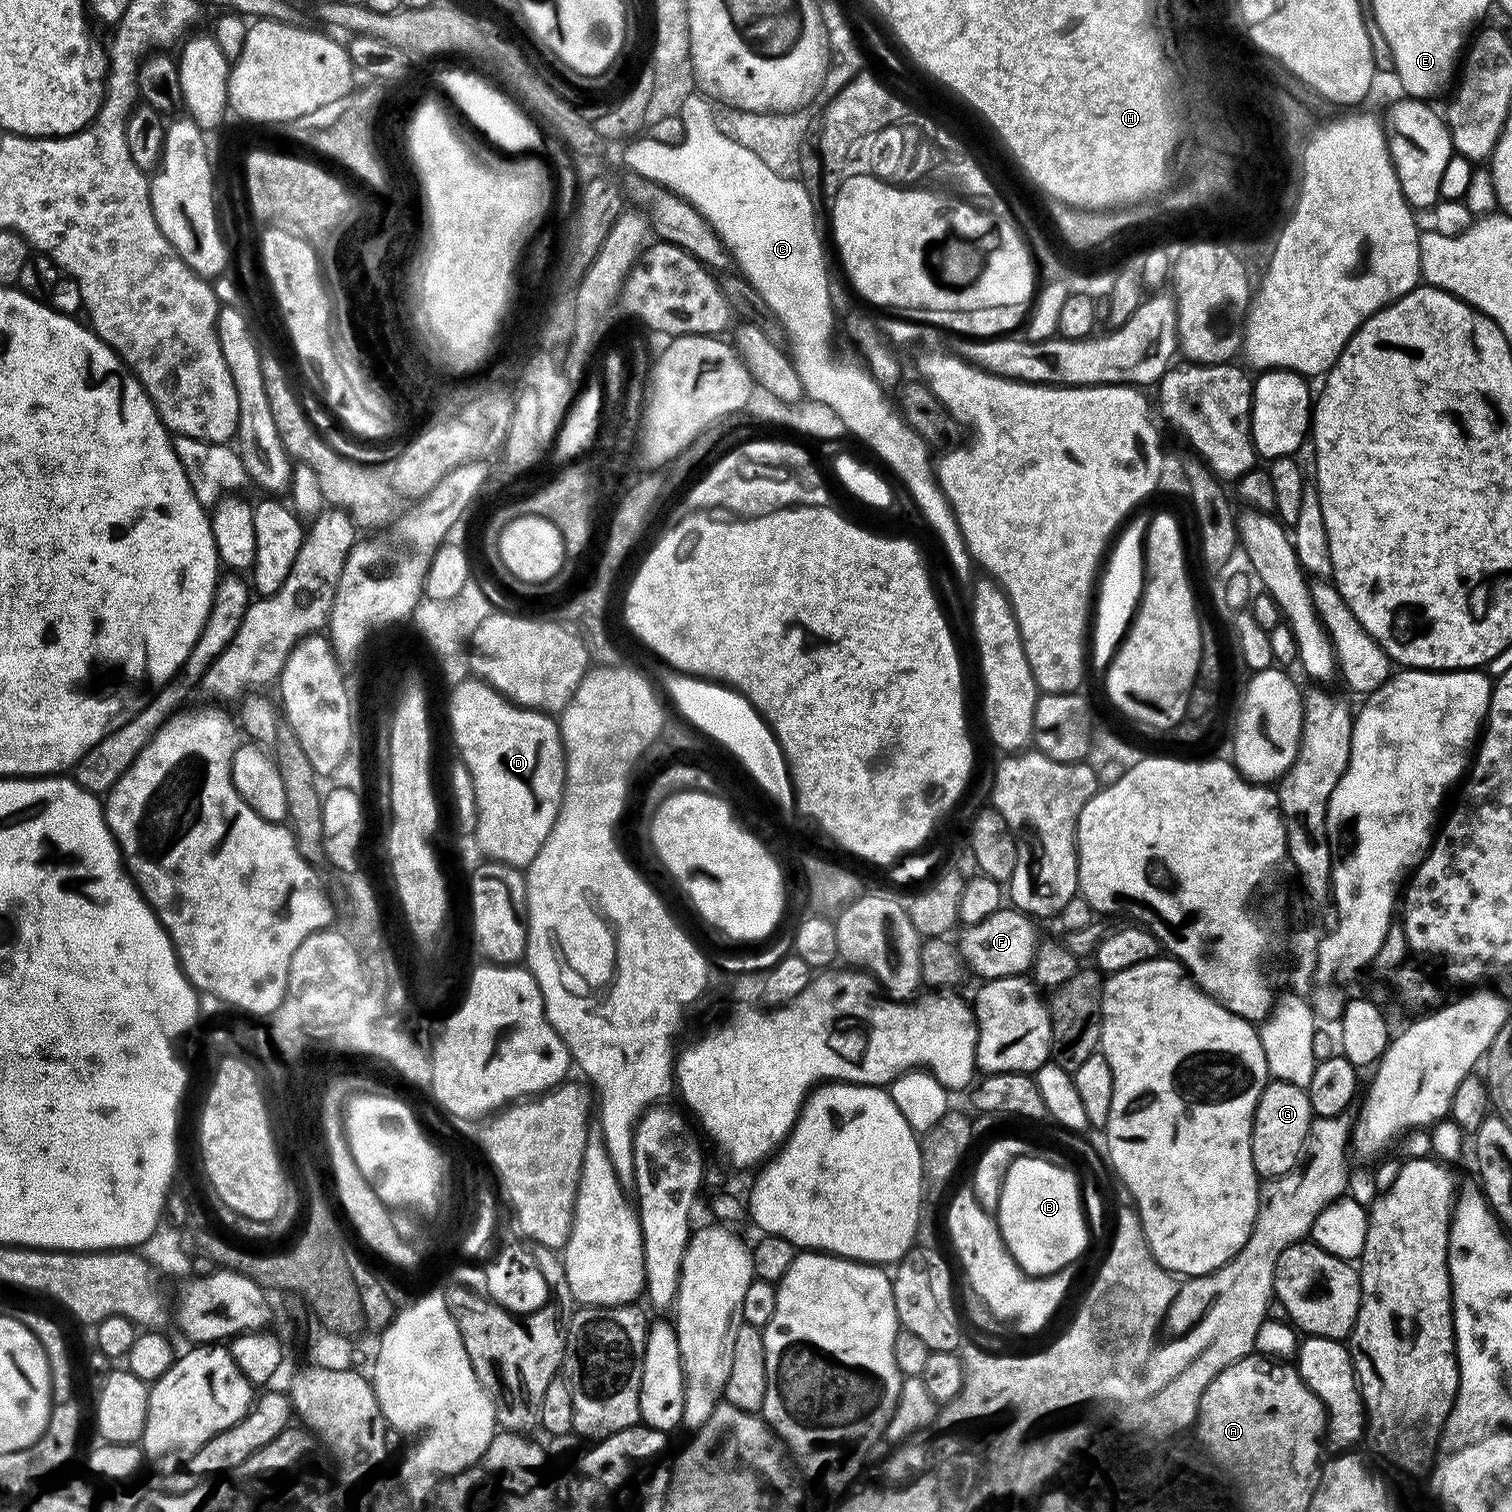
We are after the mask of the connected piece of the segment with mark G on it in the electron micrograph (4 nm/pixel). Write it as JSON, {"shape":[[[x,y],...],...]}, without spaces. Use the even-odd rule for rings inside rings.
{"shape":[[[1273,1079],[1258,1098],[1252,1119],[1252,1157],[1254,1170],[1261,1178],[1279,1178],[1291,1172],[1302,1159],[1314,1113],[1305,1089]]]}

